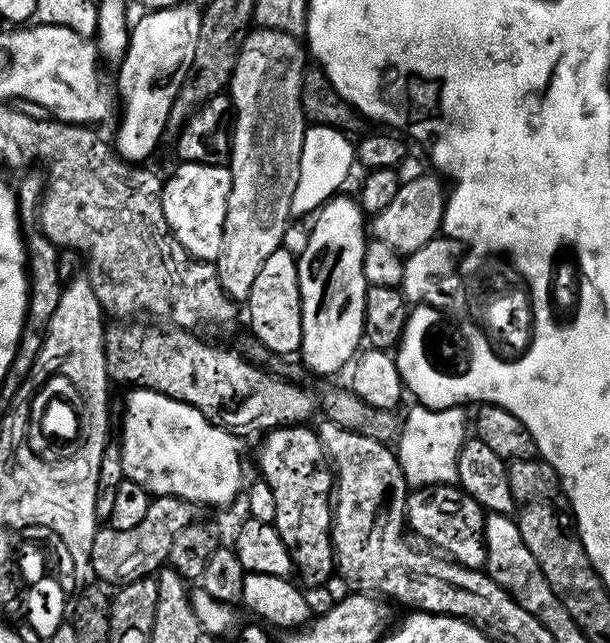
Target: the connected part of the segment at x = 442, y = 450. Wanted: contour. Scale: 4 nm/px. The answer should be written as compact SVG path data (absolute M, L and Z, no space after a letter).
M415 406L403 421L398 437L398 455L404 471L404 479L413 489L432 488L436 484L456 484L460 479L458 462L464 445L470 436L470 416L463 407L444 408L436 412L432 408Z

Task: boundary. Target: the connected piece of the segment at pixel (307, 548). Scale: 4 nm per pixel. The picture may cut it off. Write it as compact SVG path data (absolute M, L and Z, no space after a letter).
M308 426L275 429L263 437L260 473L274 490L276 529L292 553L295 571L316 588L337 571L336 550L332 547L334 523L334 476L319 435Z

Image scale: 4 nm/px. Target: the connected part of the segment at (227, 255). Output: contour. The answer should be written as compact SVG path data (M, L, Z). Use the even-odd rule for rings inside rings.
M257 27L245 35L240 45L240 56L236 60L236 69L232 75L230 85L230 99L234 105L234 131L232 133L232 159L230 161L230 171L232 173L232 193L228 203L228 214L226 216L226 230L224 231L224 249L218 261L218 271L220 281L225 292L232 297L233 301L247 301L248 295L254 290L254 282L258 282L258 274L262 274L262 266L272 257L275 252L281 251L285 247L284 235L288 232L288 223L294 220L292 214L292 203L294 194L298 191L298 178L302 178L302 146L306 146L306 134L310 127L310 121L304 115L302 106L302 82L304 74L310 67L310 56L305 45L295 36L288 32L280 32L276 28Z

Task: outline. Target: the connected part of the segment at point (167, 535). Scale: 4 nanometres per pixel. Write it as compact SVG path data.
M162 496L153 499L142 526L125 532L118 532L111 526L105 527L105 532L104 529L97 531L91 567L91 571L96 572L95 579L108 586L123 586L159 573L169 563L178 534L197 523L196 511L196 504L179 496Z

